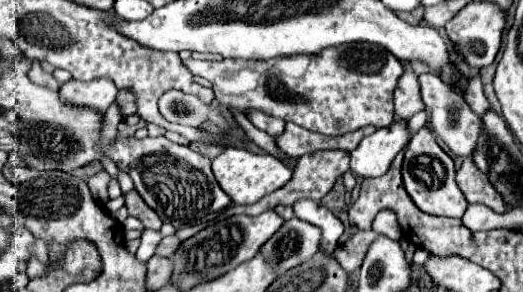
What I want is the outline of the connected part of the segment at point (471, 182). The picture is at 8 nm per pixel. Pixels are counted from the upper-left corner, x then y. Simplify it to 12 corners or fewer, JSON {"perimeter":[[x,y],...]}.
{"perimeter":[[471,158],[457,170],[457,186],[469,204],[505,212],[487,176]]}

